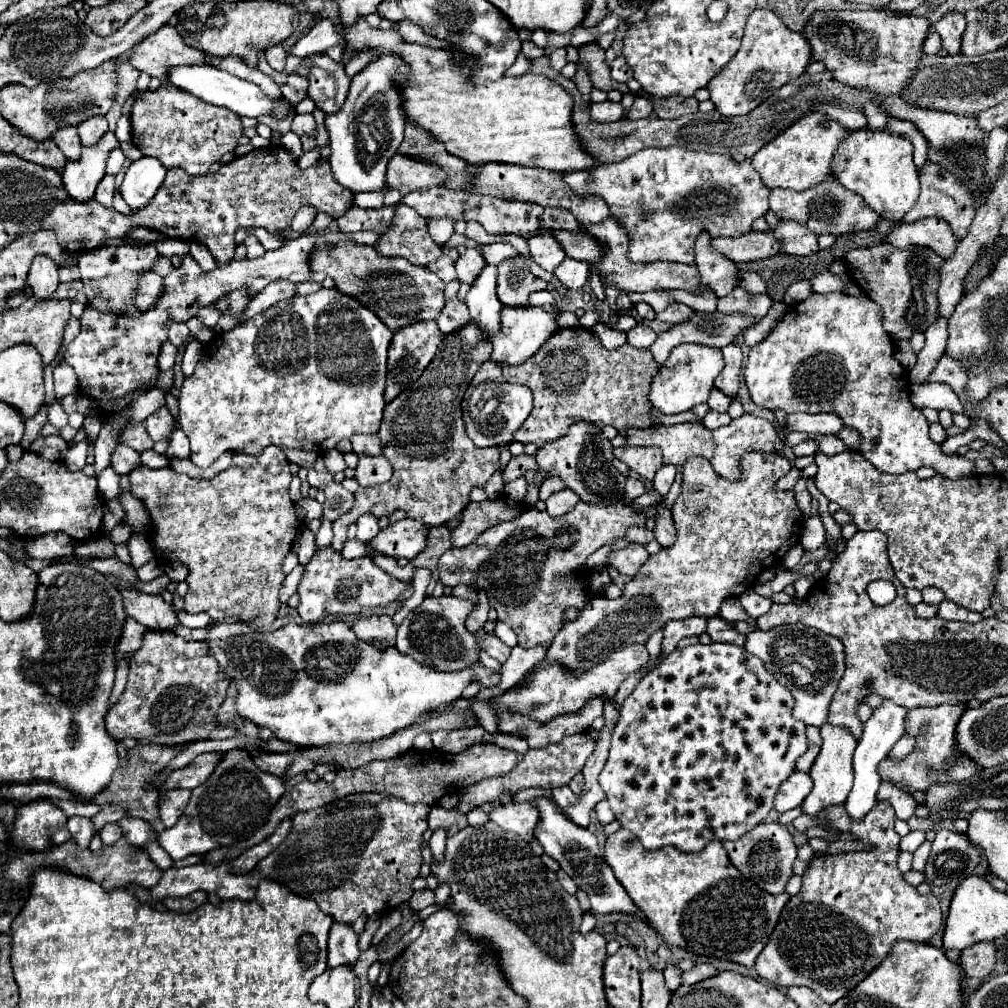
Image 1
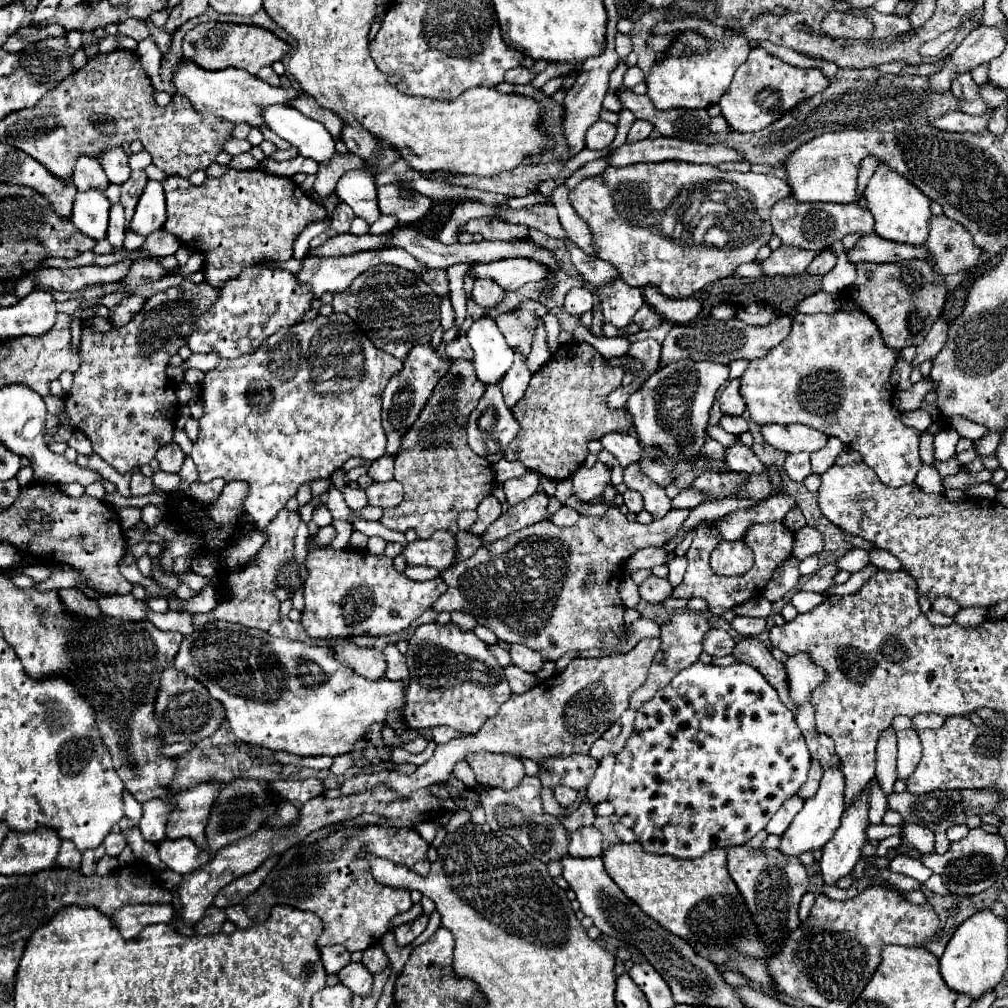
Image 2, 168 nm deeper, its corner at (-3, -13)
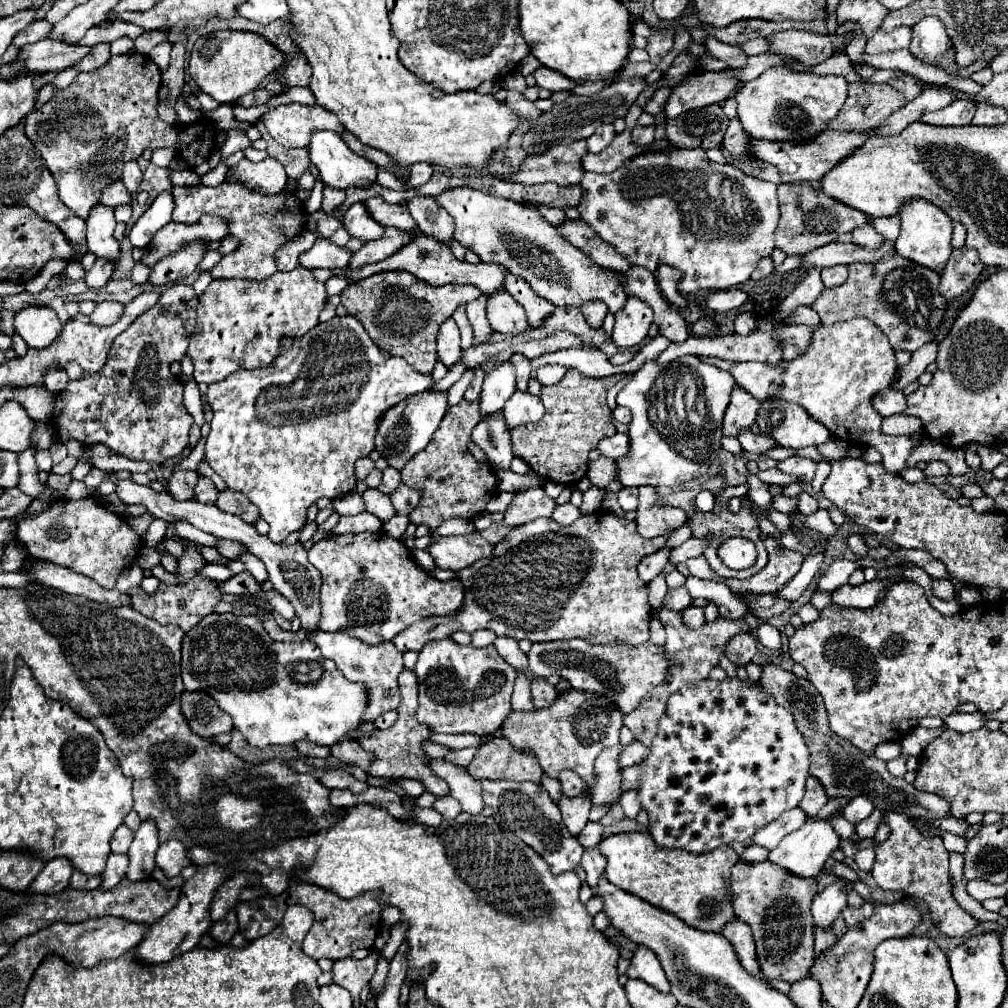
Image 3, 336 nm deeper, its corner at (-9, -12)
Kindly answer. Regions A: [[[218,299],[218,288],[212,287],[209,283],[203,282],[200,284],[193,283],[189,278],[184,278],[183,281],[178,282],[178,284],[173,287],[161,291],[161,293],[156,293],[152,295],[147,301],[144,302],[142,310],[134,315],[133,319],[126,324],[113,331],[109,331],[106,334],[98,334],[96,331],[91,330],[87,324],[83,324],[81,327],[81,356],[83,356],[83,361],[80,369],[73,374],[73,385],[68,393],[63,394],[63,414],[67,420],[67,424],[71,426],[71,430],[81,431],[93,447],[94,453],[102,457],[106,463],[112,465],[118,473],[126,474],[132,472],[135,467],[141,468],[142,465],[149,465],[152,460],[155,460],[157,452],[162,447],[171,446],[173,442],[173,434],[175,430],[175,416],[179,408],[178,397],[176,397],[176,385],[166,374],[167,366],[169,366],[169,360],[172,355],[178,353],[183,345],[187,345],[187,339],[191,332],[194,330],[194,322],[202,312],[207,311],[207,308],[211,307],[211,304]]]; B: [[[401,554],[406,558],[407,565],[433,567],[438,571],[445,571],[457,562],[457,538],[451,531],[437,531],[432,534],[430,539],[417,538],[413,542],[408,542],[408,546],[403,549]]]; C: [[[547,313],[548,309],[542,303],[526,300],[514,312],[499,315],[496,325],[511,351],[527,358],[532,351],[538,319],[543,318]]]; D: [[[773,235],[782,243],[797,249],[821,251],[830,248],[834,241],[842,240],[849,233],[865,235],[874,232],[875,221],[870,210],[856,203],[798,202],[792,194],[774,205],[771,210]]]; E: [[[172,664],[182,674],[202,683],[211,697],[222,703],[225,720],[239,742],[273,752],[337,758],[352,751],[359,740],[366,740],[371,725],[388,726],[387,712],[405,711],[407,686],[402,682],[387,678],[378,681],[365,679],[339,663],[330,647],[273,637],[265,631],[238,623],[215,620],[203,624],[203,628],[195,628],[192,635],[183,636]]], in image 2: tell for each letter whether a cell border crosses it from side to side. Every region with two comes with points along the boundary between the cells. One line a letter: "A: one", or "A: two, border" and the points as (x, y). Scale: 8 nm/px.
A: one
B: one
C: one
D: one
E: one

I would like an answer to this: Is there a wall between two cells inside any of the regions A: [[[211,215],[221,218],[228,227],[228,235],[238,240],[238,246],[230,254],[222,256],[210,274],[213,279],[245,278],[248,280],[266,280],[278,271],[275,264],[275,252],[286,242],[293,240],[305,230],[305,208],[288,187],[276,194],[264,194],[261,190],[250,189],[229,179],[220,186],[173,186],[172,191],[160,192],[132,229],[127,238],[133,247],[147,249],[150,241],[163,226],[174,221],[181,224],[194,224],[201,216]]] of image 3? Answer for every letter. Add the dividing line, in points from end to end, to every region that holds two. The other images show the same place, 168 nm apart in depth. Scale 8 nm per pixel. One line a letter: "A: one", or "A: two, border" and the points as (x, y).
A: two, border (171, 191), (174, 202), (171, 220)

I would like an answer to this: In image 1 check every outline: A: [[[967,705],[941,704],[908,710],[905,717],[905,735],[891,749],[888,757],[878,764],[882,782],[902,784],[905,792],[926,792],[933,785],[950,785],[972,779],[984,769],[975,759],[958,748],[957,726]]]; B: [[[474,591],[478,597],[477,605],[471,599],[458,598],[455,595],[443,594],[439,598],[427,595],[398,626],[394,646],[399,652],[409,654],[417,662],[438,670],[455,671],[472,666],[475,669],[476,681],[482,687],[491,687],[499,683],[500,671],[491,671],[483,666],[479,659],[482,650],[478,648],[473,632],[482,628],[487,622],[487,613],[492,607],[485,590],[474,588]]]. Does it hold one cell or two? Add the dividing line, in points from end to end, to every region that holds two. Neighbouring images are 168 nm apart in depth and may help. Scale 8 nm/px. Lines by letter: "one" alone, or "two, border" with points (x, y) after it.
A: two, border (905, 735), (910, 735), (914, 740), (912, 750), (902, 758), (888, 757)
B: two, border (476, 605), (466, 616), (463, 623), (472, 633)

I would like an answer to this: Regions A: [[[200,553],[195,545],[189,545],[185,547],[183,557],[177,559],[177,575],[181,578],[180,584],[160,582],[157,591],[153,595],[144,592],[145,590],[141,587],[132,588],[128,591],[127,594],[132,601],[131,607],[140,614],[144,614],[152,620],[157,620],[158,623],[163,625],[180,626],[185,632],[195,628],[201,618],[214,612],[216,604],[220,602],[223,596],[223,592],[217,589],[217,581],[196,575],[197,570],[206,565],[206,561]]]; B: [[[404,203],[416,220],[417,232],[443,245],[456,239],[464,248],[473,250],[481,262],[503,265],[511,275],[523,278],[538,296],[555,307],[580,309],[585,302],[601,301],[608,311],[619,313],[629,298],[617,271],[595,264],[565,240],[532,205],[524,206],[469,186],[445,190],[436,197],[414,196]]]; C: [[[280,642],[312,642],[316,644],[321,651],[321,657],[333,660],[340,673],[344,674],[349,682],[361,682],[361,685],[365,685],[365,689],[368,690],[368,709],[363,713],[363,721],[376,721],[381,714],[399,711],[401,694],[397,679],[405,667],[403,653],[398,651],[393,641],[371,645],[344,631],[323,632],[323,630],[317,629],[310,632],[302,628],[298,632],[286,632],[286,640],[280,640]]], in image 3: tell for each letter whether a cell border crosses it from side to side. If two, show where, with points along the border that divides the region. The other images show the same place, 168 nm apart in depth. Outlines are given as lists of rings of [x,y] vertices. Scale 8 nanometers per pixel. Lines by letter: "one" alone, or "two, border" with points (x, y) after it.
A: one
B: two, border (435, 197), (435, 200), (452, 218), (454, 238)
C: one

